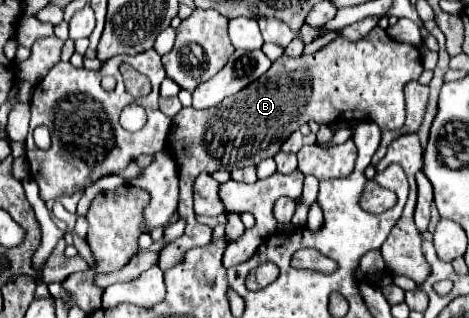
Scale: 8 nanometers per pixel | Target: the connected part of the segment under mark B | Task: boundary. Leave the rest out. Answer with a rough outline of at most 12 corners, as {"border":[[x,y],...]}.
{"border":[[376,27],[284,55],[206,111],[168,147],[186,231],[166,271],[208,245],[192,181],[274,157],[308,121],[406,119],[420,51]]}

